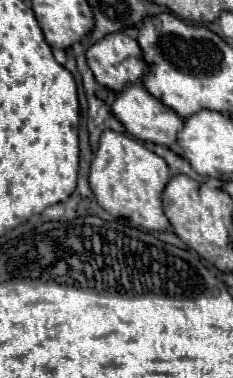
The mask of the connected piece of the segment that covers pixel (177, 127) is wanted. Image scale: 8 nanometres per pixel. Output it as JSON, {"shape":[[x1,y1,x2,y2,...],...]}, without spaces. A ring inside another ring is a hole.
{"shape":[[129,84,123,92,119,92,111,106,111,112,125,124,129,134,133,134,135,138,139,138,143,142,153,142,153,144,161,144,161,146,173,146,177,142,177,132,181,132,181,124,183,124,183,120,177,116,177,112,173,112,171,108,161,104,139,84]]}

